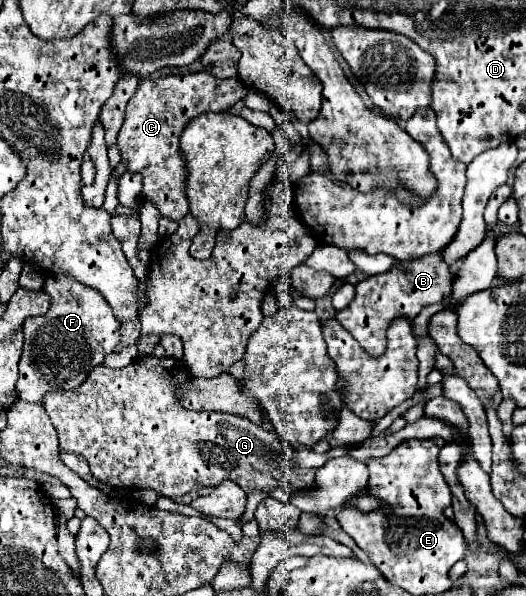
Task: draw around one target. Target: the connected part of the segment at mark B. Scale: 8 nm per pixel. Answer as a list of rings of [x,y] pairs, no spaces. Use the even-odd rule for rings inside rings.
[[[441,252],[423,256],[419,260],[401,262],[399,268],[393,268],[385,274],[369,276],[359,282],[355,286],[355,298],[345,310],[337,312],[337,320],[345,330],[351,332],[351,336],[361,344],[363,350],[367,350],[371,356],[381,356],[387,348],[385,330],[389,328],[391,320],[397,316],[407,316],[409,320],[413,320],[427,304],[451,298],[451,284],[453,280],[449,274],[449,266],[443,262]]]

